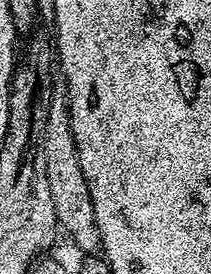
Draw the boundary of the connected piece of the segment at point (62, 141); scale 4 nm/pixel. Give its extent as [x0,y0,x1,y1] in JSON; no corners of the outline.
[42,87,101,254]

